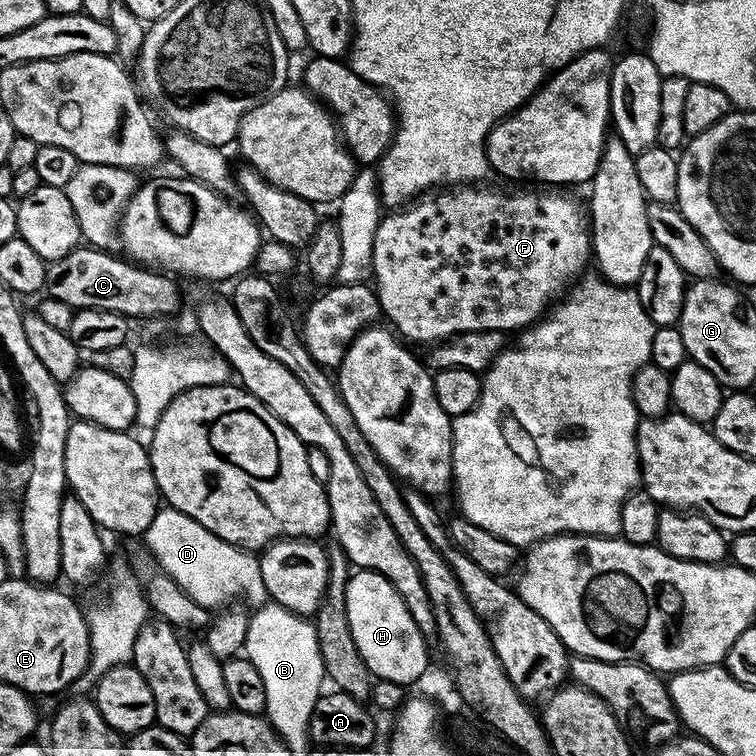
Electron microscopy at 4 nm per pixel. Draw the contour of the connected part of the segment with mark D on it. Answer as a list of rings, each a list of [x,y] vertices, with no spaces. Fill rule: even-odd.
[[[161,507],[142,534],[151,559],[165,572],[194,602],[203,608],[220,610],[231,605],[239,596],[244,596],[245,605],[253,604],[253,609],[260,609],[269,603],[266,582],[262,582],[260,561],[251,551],[234,546],[218,534],[206,530],[194,518],[182,514],[182,510]]]

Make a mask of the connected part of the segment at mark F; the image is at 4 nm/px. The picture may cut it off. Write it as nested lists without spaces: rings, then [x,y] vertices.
[[[456,186],[451,190],[440,190],[435,194],[425,195],[399,210],[389,211],[381,219],[377,233],[374,234],[372,264],[374,289],[377,298],[380,299],[383,319],[385,321],[388,319],[389,322],[387,321],[387,323],[405,341],[417,340],[420,344],[432,346],[437,342],[451,340],[453,336],[461,336],[471,332],[483,332],[485,334],[496,334],[492,332],[519,333],[523,329],[532,327],[585,275],[584,267],[587,266],[588,262],[590,264],[590,257],[592,256],[592,233],[585,209],[574,197],[563,196],[560,193],[563,191],[560,190],[499,192],[496,188],[480,187],[484,186]]]

